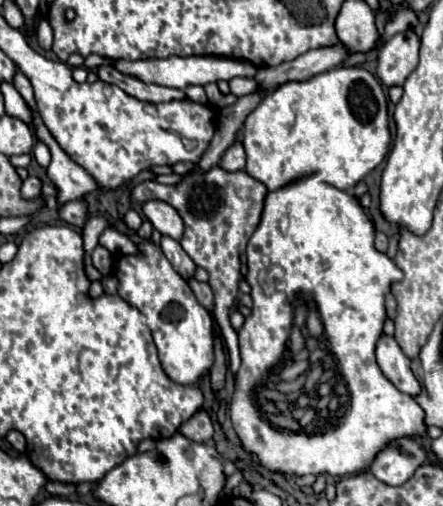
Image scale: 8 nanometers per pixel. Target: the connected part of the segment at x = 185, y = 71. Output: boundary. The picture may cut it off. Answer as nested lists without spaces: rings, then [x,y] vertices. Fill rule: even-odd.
[[[170,56],[166,60],[158,60],[158,58],[148,58],[148,60],[114,60],[112,62],[114,68],[122,74],[128,76],[136,76],[138,80],[150,82],[150,84],[160,84],[160,86],[172,86],[172,88],[180,88],[184,90],[190,84],[208,84],[208,82],[220,82],[220,80],[232,80],[236,76],[254,76],[256,74],[256,66],[240,62],[240,60],[230,60],[230,58],[218,58],[218,56],[188,56],[188,58],[180,58],[180,56]]]

